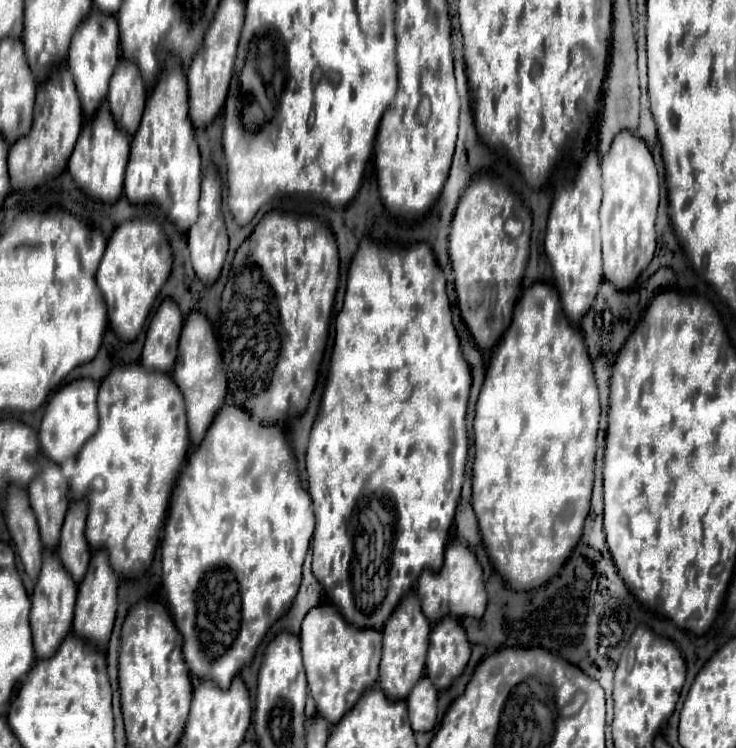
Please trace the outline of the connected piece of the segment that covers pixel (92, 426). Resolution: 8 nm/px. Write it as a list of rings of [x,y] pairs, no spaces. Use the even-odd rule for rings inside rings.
[[[76,379],[64,385],[46,405],[46,413],[40,425],[40,447],[48,459],[54,463],[64,463],[70,457],[76,457],[82,445],[96,433],[98,411],[96,411],[96,393],[98,381],[94,379]]]

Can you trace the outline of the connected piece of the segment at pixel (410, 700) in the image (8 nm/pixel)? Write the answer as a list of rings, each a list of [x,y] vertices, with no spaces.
[[[422,677],[406,697],[410,723],[414,731],[430,731],[436,723],[436,703],[438,691],[428,677]]]

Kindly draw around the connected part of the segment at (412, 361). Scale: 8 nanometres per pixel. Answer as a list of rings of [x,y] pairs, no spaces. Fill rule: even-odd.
[[[362,239],[348,269],[344,307],[336,317],[336,337],[334,337],[334,347],[332,347],[332,357],[330,357],[328,381],[322,393],[316,421],[312,425],[308,453],[306,453],[308,493],[312,497],[312,507],[314,507],[314,517],[316,517],[316,529],[312,537],[312,571],[316,579],[324,585],[326,595],[340,609],[344,619],[348,619],[348,623],[356,627],[382,629],[388,615],[394,611],[396,603],[400,601],[400,595],[404,595],[412,587],[412,583],[416,583],[416,579],[420,577],[420,571],[440,569],[440,563],[444,559],[444,547],[446,547],[454,511],[456,511],[456,503],[460,499],[464,467],[466,467],[466,457],[468,457],[468,439],[466,439],[468,435],[466,435],[464,417],[466,417],[470,387],[472,387],[472,373],[470,373],[468,361],[462,355],[460,339],[452,323],[452,309],[446,295],[446,275],[442,267],[438,265],[430,245],[424,243],[424,245],[408,245],[408,247],[394,247],[394,245],[388,247],[380,241]],[[364,495],[388,495],[388,503],[392,503],[392,515],[372,515],[372,511],[364,515],[364,511],[360,511],[360,499],[364,499]]]

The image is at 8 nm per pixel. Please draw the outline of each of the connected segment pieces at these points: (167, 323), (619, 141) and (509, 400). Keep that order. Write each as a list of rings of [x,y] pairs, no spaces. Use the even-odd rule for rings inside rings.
[[[164,299],[156,309],[150,327],[146,331],[146,341],[142,349],[142,365],[146,369],[170,373],[176,347],[182,331],[182,313],[174,299]]]
[[[620,131],[608,153],[602,157],[602,255],[604,277],[620,289],[628,289],[648,267],[656,249],[656,213],[658,213],[658,171],[644,139],[630,131]]]
[[[532,283],[524,287],[522,297],[516,303],[514,319],[510,327],[504,331],[502,339],[496,343],[490,355],[486,379],[482,385],[482,391],[476,401],[476,415],[474,415],[474,477],[472,477],[472,507],[478,517],[478,525],[482,531],[482,537],[488,547],[488,555],[496,567],[496,571],[508,581],[512,589],[528,591],[544,585],[552,575],[560,571],[564,561],[570,557],[574,545],[580,539],[582,525],[590,507],[590,495],[592,495],[592,481],[594,481],[594,455],[596,455],[596,435],[598,435],[598,419],[600,419],[600,401],[598,401],[598,389],[594,379],[594,369],[590,355],[586,351],[584,335],[582,331],[570,323],[570,319],[564,315],[564,309],[560,307],[560,295],[556,287],[548,283]]]

